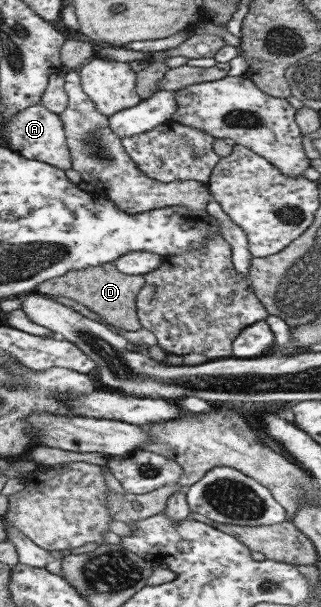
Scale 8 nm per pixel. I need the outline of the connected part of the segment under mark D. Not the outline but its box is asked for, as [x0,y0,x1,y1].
[38,263,145,331]

